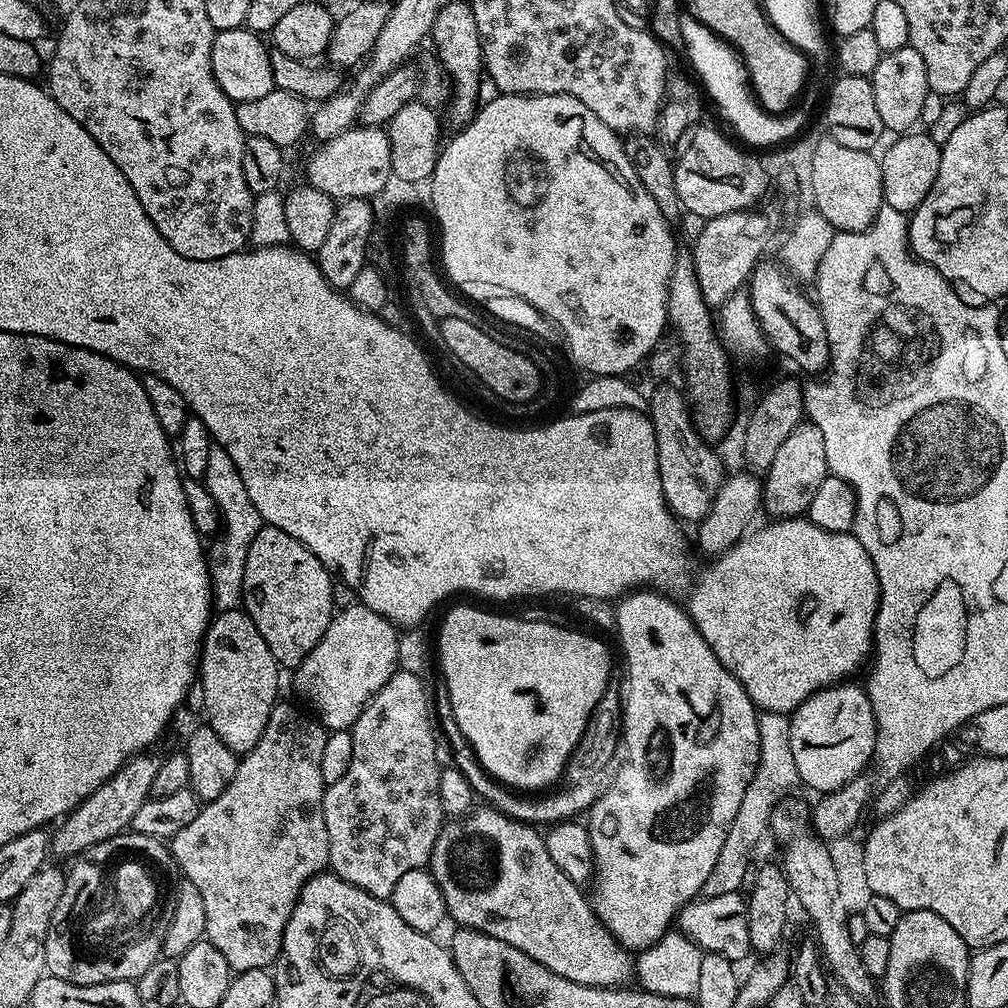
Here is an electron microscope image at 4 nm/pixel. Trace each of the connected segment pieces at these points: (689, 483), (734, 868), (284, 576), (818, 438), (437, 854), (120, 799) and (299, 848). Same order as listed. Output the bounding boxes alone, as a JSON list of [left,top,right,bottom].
[[648,386,726,523],[703,711,800,897],[242,526,334,670],[762,422,830,520],[427,807,634,988],[50,754,161,858],[170,702,330,973]]

